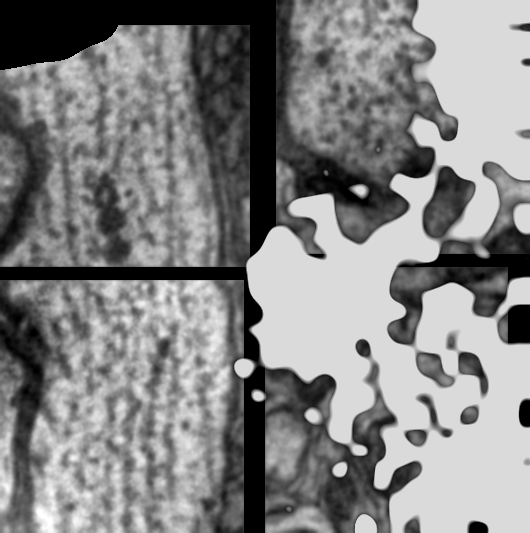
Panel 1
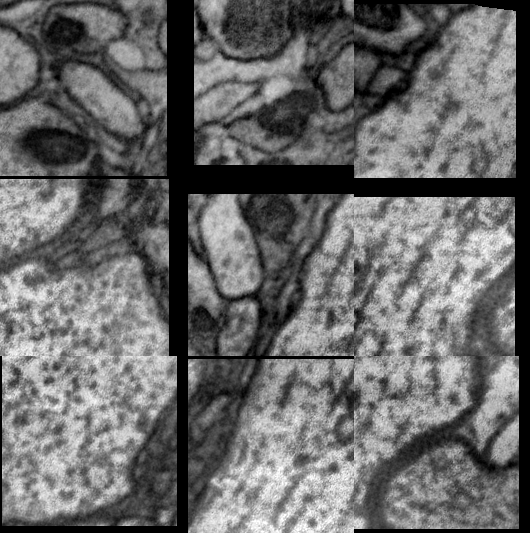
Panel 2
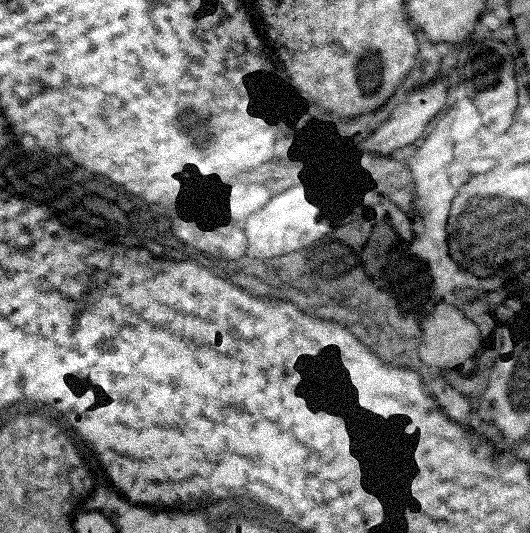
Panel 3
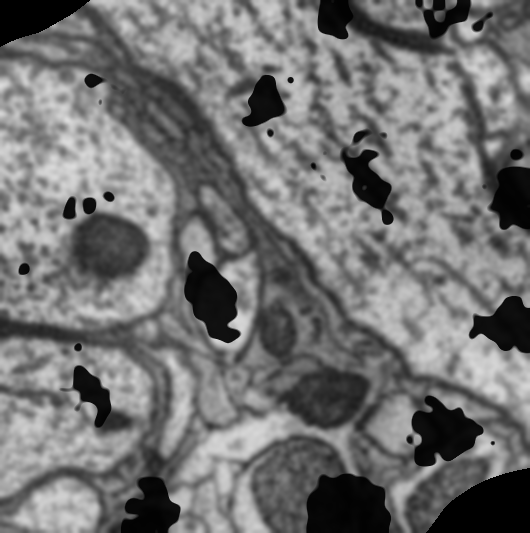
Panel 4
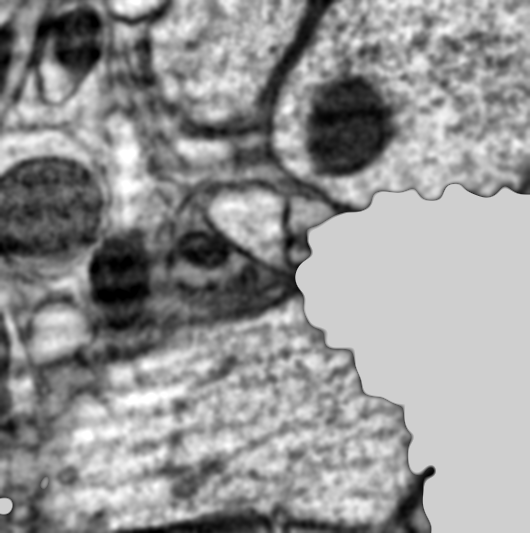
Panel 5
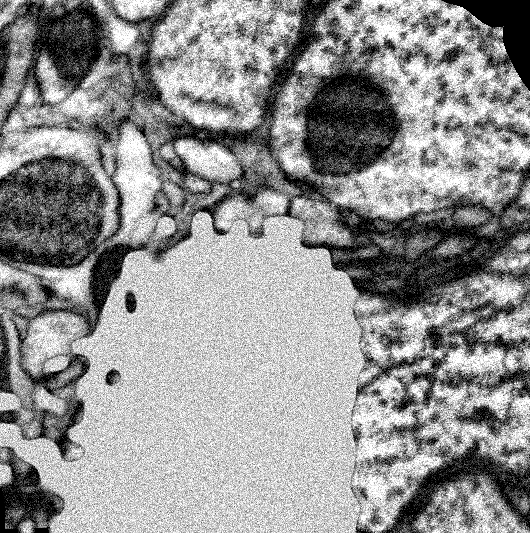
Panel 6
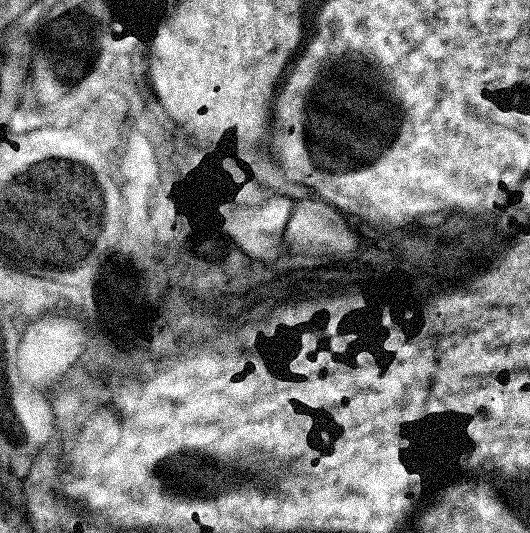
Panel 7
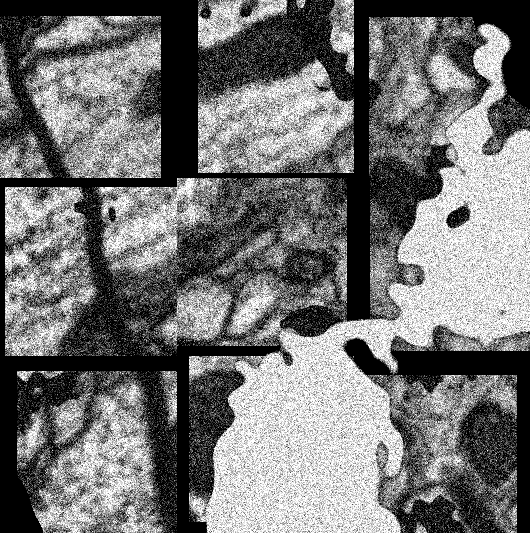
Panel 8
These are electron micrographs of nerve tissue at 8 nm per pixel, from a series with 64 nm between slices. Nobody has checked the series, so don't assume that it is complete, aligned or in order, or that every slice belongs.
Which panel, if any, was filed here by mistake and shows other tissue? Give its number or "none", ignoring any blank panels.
none

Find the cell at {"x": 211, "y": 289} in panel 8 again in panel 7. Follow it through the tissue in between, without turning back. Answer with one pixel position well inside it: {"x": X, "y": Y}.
{"x": 314, "y": 229}

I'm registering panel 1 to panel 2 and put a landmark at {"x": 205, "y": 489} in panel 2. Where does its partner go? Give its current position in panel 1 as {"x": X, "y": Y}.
{"x": 195, "y": 67}

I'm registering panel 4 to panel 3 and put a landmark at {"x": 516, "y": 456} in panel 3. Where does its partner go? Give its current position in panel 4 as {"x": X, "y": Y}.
{"x": 518, "y": 454}

